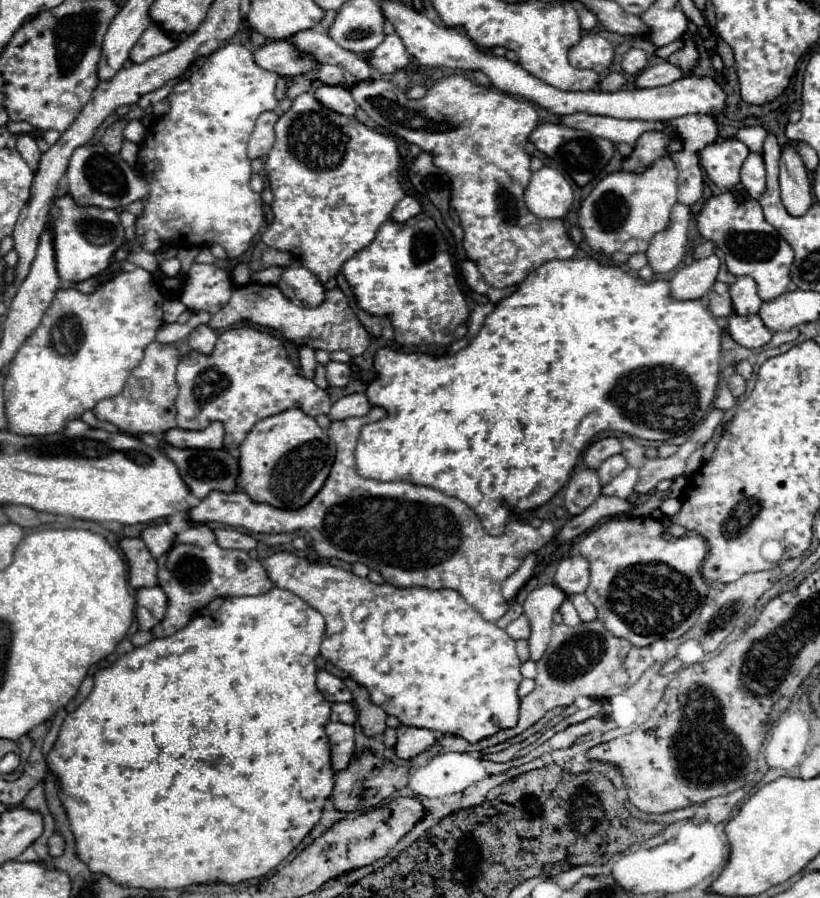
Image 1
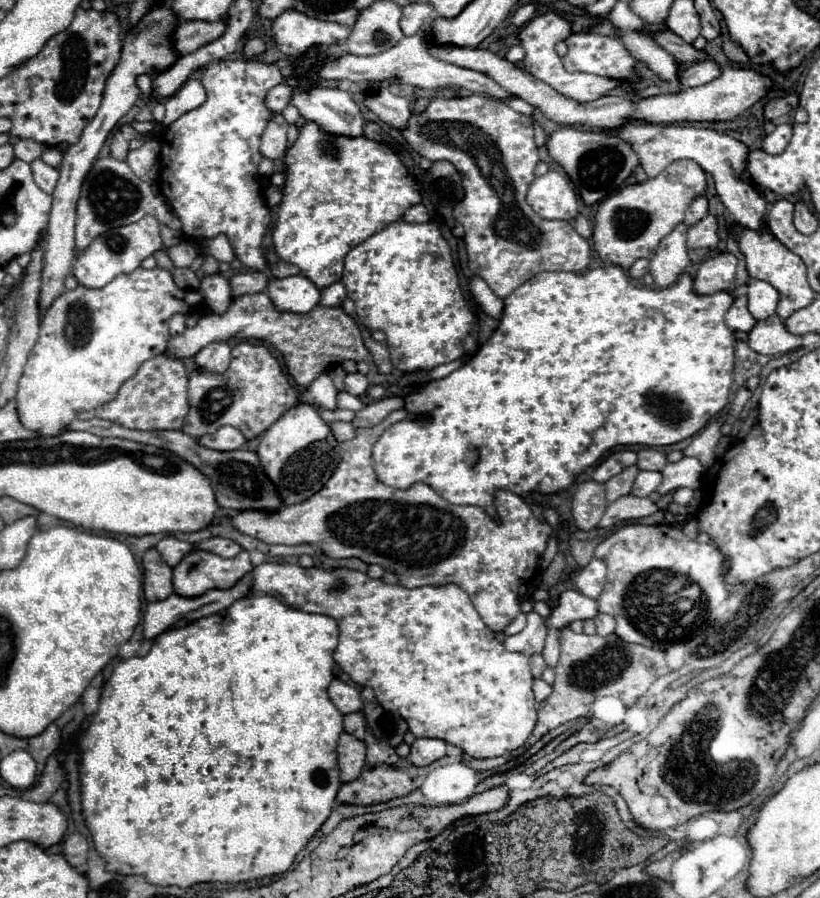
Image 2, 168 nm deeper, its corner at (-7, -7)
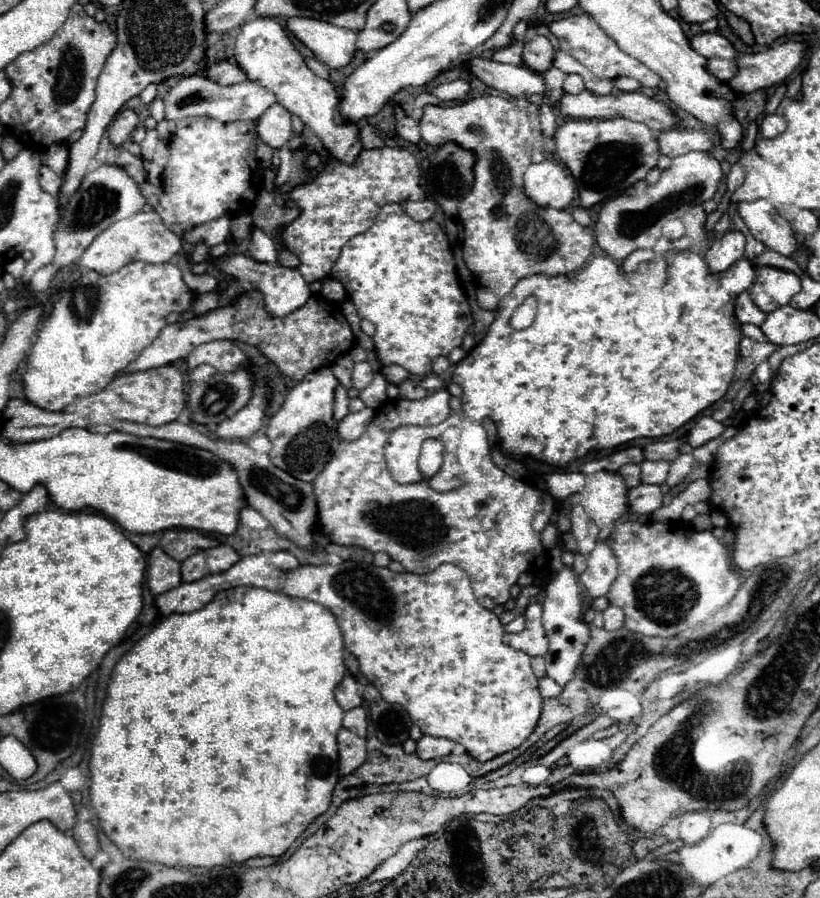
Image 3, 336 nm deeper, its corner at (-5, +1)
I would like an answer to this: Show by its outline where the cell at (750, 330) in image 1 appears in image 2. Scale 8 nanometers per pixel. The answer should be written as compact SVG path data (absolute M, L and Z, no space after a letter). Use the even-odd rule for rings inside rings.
M776 314L756 322L756 326L748 332L748 346L758 352L758 354L766 354L766 356L776 356L776 354L784 354L792 348L798 348L802 344L802 336L790 334L784 328L782 318L778 318Z

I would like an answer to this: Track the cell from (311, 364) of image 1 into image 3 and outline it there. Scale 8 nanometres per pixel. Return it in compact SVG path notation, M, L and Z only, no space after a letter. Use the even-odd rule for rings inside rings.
M344 386L336 388L336 400L334 400L334 418L342 420L348 414L348 392Z

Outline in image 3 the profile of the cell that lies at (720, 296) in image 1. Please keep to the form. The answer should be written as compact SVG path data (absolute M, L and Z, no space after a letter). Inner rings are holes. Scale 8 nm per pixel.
M742 292L740 296L738 296L738 300L736 300L736 318L738 318L738 322L740 324L756 324L756 326L760 326L762 322L764 322L764 318L766 318L766 312L762 312L754 302L752 302L752 298L750 298L750 294L748 292Z

